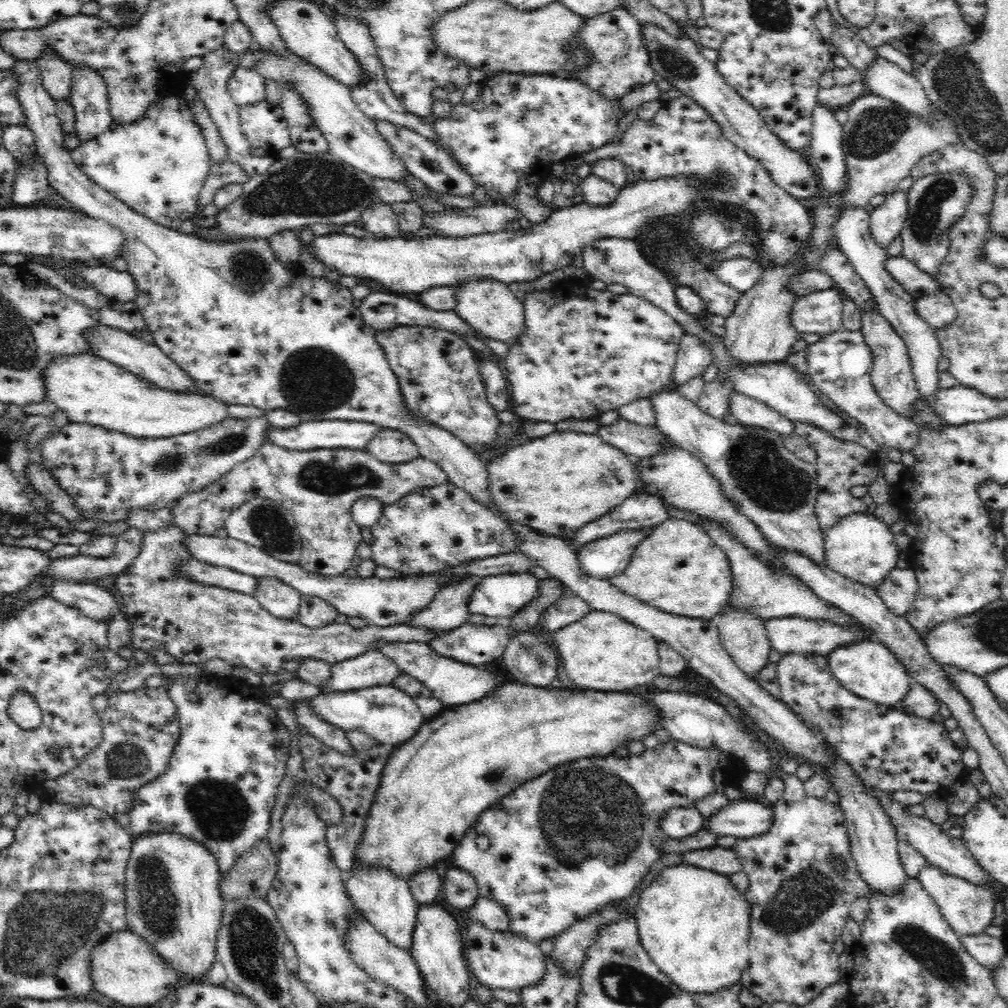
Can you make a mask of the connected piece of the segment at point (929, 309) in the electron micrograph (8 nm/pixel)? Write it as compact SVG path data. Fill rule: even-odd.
M943 291L932 296L923 296L915 300L915 311L935 331L949 327L957 317L957 310L950 297Z

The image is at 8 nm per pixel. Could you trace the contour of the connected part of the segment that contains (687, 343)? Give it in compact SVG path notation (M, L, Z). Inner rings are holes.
M684 334L679 344L672 382L680 386L689 380L703 377L704 370L711 362L712 353L704 343L700 343L700 337Z

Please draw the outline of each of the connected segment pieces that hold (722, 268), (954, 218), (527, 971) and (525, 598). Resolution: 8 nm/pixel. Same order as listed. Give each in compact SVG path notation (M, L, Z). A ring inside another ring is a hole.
M730 257L716 263L713 269L720 282L744 294L755 286L764 272L764 267L761 262L746 257Z
M936 172L915 180L907 193L909 196L907 219L899 234L902 240L900 256L911 260L922 272L935 276L950 250L951 240L948 232L960 220L961 215L966 213L973 195L973 186L963 172Z
M468 917L465 922L466 936L462 944L466 946L468 966L480 986L486 986L492 991L496 989L517 991L526 986L537 984L545 974L545 954L538 945L530 942L525 936L512 934L509 930L498 932L488 930L481 922Z
M531 572L482 576L476 586L472 586L469 614L504 622L537 596L540 582Z

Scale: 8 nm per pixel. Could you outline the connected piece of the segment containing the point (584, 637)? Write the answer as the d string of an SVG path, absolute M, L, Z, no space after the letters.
M591 611L553 634L568 680L584 690L633 691L659 675L657 640L636 625L608 612Z

